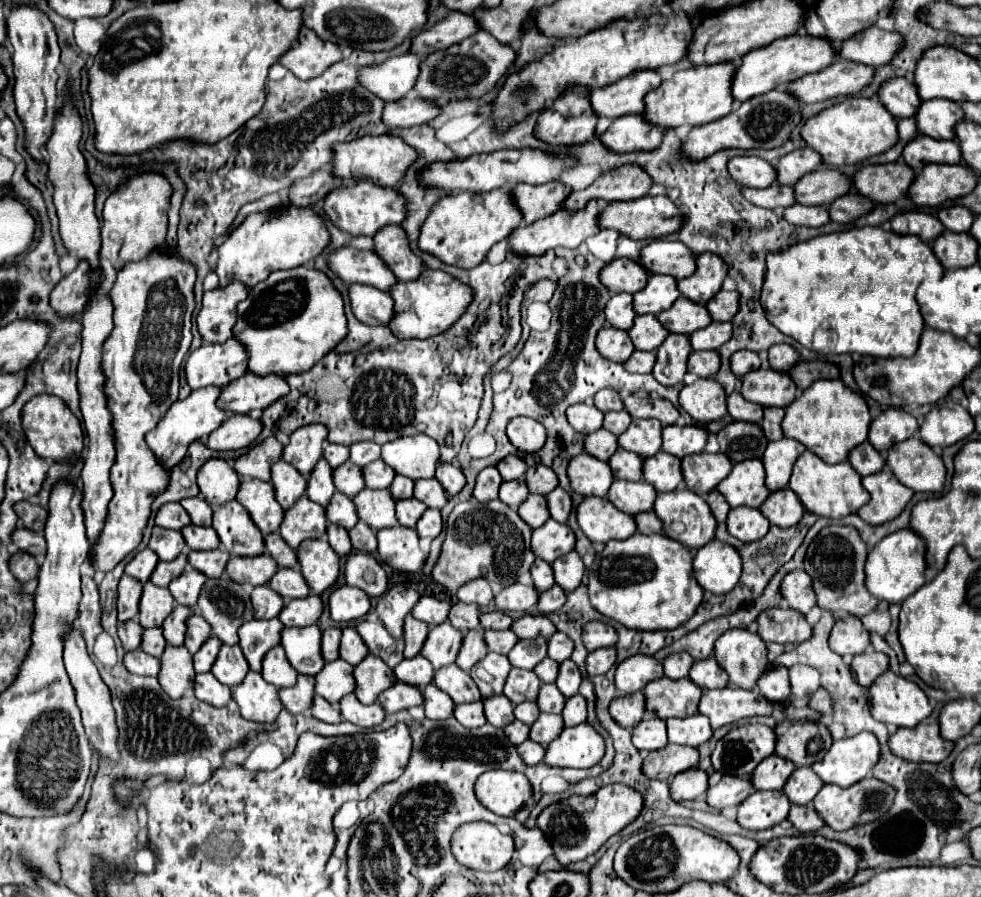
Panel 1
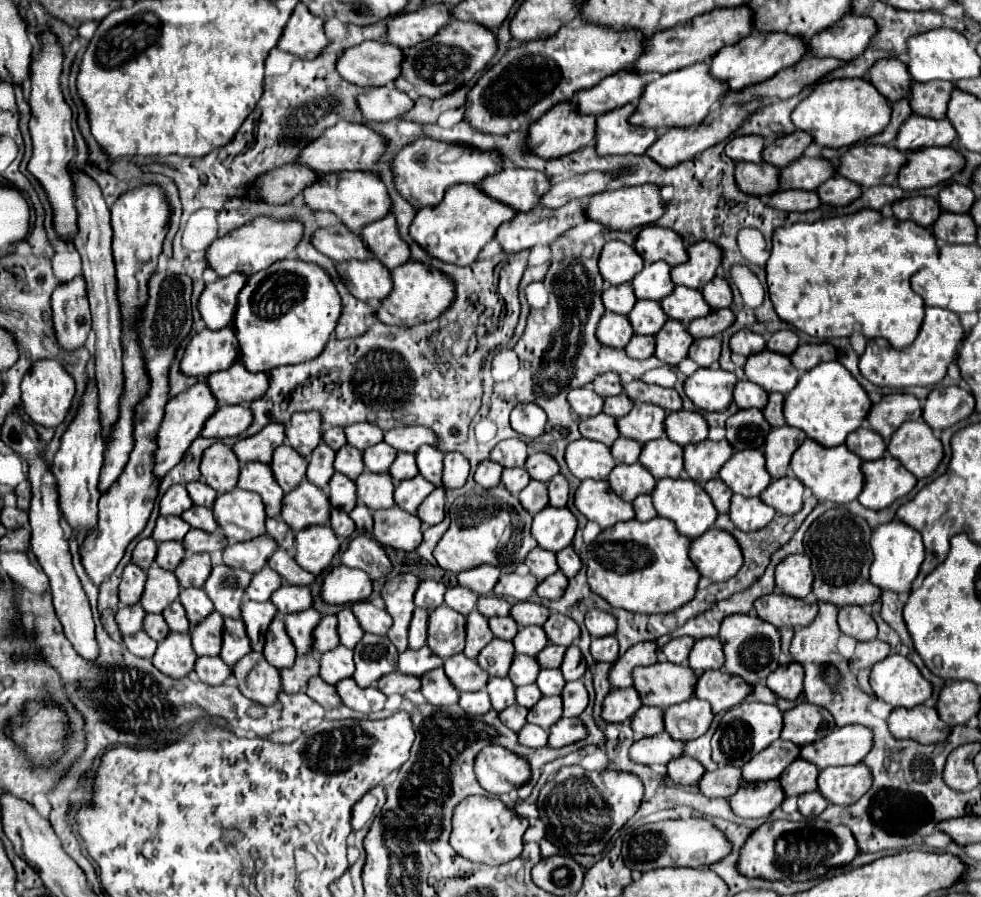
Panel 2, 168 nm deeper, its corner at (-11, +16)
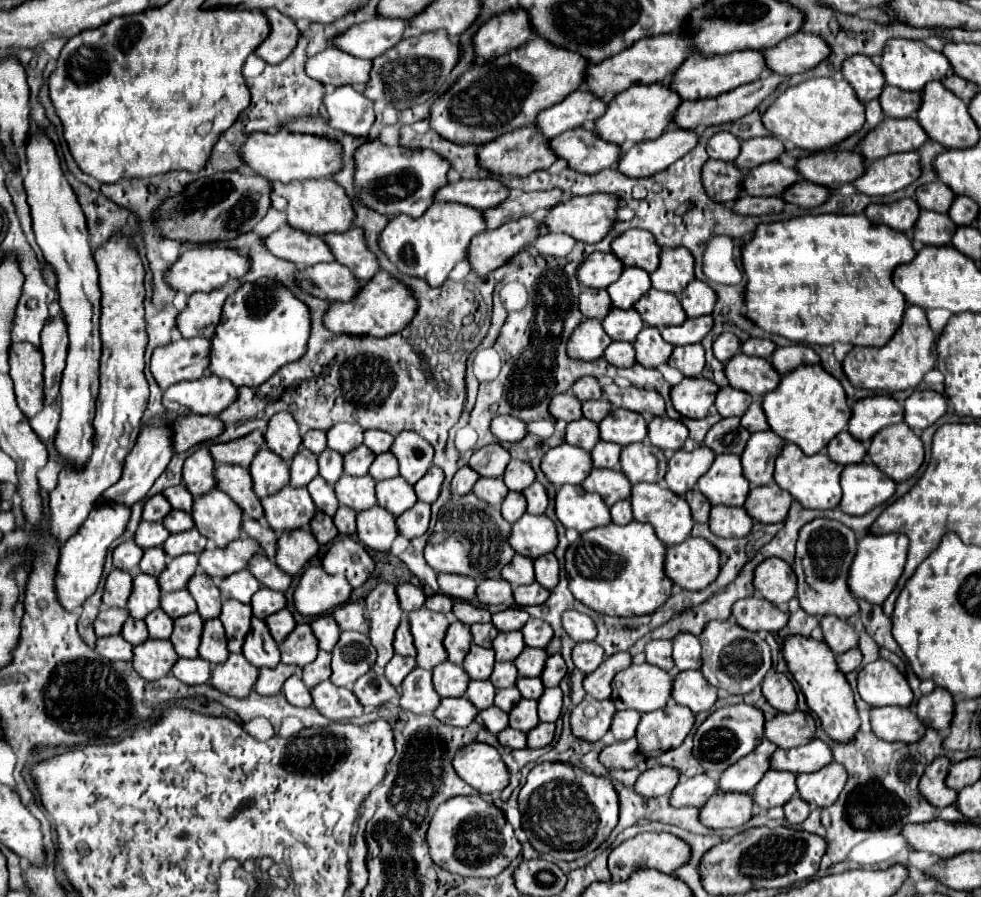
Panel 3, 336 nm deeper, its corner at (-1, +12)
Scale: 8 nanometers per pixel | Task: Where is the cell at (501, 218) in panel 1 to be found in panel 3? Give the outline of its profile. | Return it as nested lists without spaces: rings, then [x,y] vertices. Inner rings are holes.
[[[434,202],[420,218],[396,216],[380,234],[380,248],[406,276],[424,278],[432,288],[440,286],[452,268],[468,256],[472,236],[486,230],[484,214],[472,206],[454,202]]]

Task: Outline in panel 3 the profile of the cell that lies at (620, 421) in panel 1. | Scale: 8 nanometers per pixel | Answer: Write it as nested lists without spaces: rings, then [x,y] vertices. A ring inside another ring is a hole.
[[[606,398],[588,400],[588,402],[582,404],[582,412],[584,412],[584,416],[586,416],[588,420],[592,420],[592,422],[598,424],[600,420],[604,420],[604,418],[610,414],[610,404],[608,404]]]

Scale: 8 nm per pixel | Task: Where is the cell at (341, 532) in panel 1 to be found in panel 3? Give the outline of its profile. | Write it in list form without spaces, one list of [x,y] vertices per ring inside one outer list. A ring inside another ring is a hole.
[[[316,512],[310,526],[312,526],[312,534],[316,536],[318,544],[328,544],[338,538],[338,528],[334,526],[334,520],[324,512]]]

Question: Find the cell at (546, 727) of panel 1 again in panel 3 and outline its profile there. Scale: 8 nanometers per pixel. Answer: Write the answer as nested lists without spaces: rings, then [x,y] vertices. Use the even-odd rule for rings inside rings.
[[[520,700],[516,704],[516,708],[512,708],[510,712],[510,726],[520,730],[520,732],[530,732],[532,728],[536,728],[540,722],[538,718],[538,702],[536,700]]]

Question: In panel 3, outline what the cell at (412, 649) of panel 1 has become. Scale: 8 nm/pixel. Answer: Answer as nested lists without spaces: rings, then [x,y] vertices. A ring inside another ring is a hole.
[[[406,616],[402,618],[398,630],[396,630],[396,640],[394,640],[394,650],[402,656],[416,656],[416,648],[412,642],[412,634],[410,634],[410,624],[406,620]]]

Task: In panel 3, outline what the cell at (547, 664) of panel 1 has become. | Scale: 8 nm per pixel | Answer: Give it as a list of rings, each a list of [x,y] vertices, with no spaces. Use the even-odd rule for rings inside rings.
[[[524,648],[524,652],[516,658],[516,666],[518,666],[518,672],[520,676],[540,676],[542,670],[544,670],[544,664],[548,660],[548,654],[546,650],[540,650],[540,648]]]

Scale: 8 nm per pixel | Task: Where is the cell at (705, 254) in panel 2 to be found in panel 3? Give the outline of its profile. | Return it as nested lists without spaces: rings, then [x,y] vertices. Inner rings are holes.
[[[688,248],[664,250],[660,254],[660,268],[650,274],[652,288],[680,294],[688,282],[694,280],[694,256]]]

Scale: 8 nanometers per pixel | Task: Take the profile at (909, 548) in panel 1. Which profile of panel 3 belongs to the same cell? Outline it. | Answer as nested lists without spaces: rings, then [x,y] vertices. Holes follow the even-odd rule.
[[[892,532],[892,534],[866,534],[858,540],[858,552],[856,552],[856,560],[852,562],[850,568],[850,590],[856,598],[860,600],[868,600],[872,604],[882,604],[888,594],[896,588],[898,578],[904,572],[904,564],[906,564],[906,556],[908,556],[908,546],[910,540],[908,536],[900,534],[900,532]]]

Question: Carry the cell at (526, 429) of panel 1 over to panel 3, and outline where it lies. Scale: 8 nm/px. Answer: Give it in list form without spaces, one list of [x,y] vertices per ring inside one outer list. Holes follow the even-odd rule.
[[[496,416],[490,430],[500,442],[520,442],[526,436],[526,424],[516,416]]]

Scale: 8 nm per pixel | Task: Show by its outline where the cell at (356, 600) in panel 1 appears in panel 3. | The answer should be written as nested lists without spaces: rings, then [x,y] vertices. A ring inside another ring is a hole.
[[[310,566],[294,592],[296,610],[304,616],[322,616],[350,600],[352,586],[340,574],[328,574],[322,566]]]

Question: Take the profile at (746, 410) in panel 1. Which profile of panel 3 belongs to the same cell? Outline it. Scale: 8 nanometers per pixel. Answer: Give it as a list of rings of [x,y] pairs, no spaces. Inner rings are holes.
[[[732,386],[720,388],[720,392],[716,396],[716,408],[722,418],[744,416],[744,412],[748,410],[750,404],[752,404],[752,396],[748,396],[746,392],[740,392]]]

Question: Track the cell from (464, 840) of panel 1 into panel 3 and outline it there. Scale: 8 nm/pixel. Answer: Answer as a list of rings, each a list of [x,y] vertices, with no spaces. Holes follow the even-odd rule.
[[[478,794],[458,796],[444,802],[430,822],[426,840],[432,860],[440,868],[460,876],[496,876],[520,854],[520,842],[516,840],[504,814]]]

